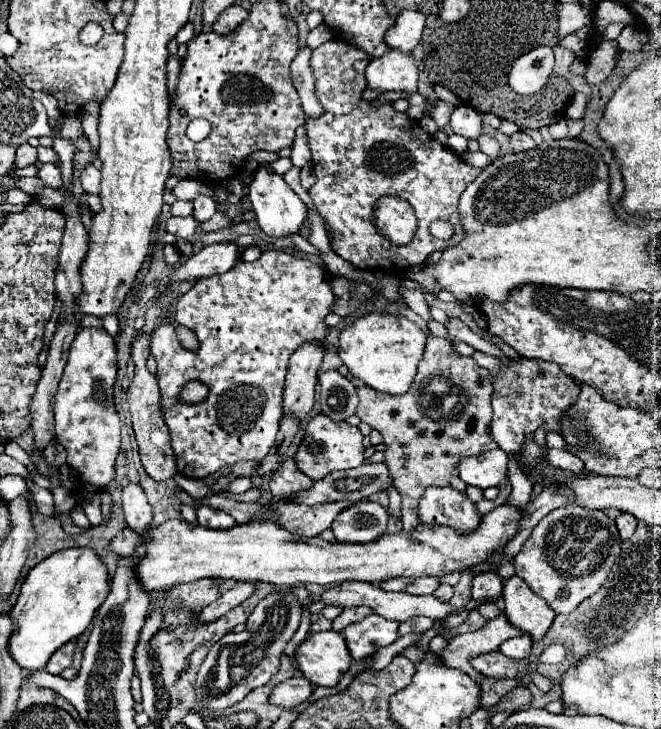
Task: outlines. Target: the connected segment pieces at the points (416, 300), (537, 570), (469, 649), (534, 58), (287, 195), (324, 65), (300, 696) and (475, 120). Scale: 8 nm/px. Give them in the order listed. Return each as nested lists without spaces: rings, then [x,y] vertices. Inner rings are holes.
[[[401,286],[401,294],[403,294],[407,306],[409,306],[415,314],[419,314],[425,322],[431,322],[431,320],[433,320],[433,316],[429,314],[429,306],[427,306],[427,302],[425,302],[425,294],[423,294],[423,292],[413,292],[413,290],[407,290],[407,288]]]
[[[565,506],[549,512],[533,528],[515,556],[515,574],[521,576],[557,614],[569,614],[603,586],[619,550],[621,538],[617,526],[605,512]]]
[[[499,614],[497,618],[489,620],[481,630],[453,638],[447,646],[447,650],[441,652],[439,656],[447,666],[469,672],[469,676],[473,676],[473,680],[479,680],[479,684],[483,684],[487,678],[481,676],[479,672],[473,672],[471,658],[475,658],[479,654],[495,652],[495,650],[499,650],[499,646],[505,640],[521,636],[521,634],[523,634],[523,630],[517,630],[517,626],[513,626],[505,618],[505,614]]]
[[[537,46],[515,60],[509,72],[509,86],[513,86],[517,94],[533,94],[545,86],[553,70],[553,64],[555,64],[553,48]]]
[[[267,164],[257,166],[253,180],[249,184],[249,200],[253,204],[253,212],[257,216],[261,230],[275,238],[299,232],[303,220],[307,218],[307,206],[303,204],[303,200],[293,192],[293,188],[283,180],[283,176],[273,172]]]
[[[333,38],[319,48],[313,50],[311,56],[311,70],[315,76],[315,96],[319,104],[323,106],[323,114],[319,118],[309,118],[305,122],[309,144],[313,150],[311,166],[317,174],[317,182],[311,186],[309,196],[319,210],[319,214],[329,222],[331,226],[331,244],[333,250],[353,266],[361,270],[385,270],[385,252],[387,252],[387,272],[389,262],[393,262],[397,268],[411,268],[425,264],[427,256],[435,250],[447,250],[455,246],[463,238],[463,228],[459,224],[459,212],[457,212],[457,200],[465,186],[481,172],[481,168],[473,168],[465,164],[455,152],[441,146],[433,136],[429,136],[425,130],[417,126],[415,120],[411,120],[405,112],[393,110],[391,104],[385,106],[373,106],[371,102],[363,102],[359,96],[365,90],[365,66],[371,62],[371,58],[345,42],[339,42],[339,38]],[[395,194],[405,198],[417,212],[419,218],[419,230],[417,236],[407,246],[391,246],[373,224],[373,202],[379,196]],[[435,220],[447,220],[455,226],[455,234],[449,240],[439,240],[431,234],[429,226]]]
[[[293,676],[281,684],[277,684],[273,690],[271,690],[271,696],[269,696],[269,702],[273,706],[281,706],[285,710],[305,702],[313,692],[313,684],[305,678],[305,676]]]
[[[461,104],[453,110],[449,124],[451,124],[451,130],[455,134],[461,134],[465,138],[477,138],[481,134],[481,128],[483,128],[479,112],[473,110],[471,106],[465,106],[465,104]]]

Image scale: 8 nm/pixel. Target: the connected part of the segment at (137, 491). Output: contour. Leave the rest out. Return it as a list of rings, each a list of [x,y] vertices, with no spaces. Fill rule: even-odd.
[[[127,482],[123,486],[121,506],[123,506],[123,512],[125,512],[127,524],[135,532],[143,532],[143,530],[149,528],[151,518],[153,518],[153,510],[147,504],[145,492],[143,492],[143,488],[141,488],[139,482]]]

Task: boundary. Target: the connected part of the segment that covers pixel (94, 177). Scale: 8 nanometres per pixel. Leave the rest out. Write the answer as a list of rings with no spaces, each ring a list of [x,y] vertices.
[[[87,166],[81,174],[81,186],[87,194],[93,194],[93,196],[99,196],[101,194],[101,186],[99,186],[99,178],[101,178],[101,172],[95,168],[95,166]]]

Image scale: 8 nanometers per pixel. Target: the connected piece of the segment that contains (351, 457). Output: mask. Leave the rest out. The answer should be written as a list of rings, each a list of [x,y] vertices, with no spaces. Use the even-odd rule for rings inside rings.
[[[317,414],[305,426],[305,436],[297,448],[295,464],[311,480],[317,480],[317,478],[325,478],[325,474],[331,474],[335,470],[347,470],[347,468],[361,466],[365,460],[363,452],[365,452],[363,434],[359,432],[357,426],[351,426],[345,420],[335,422],[325,414]]]

